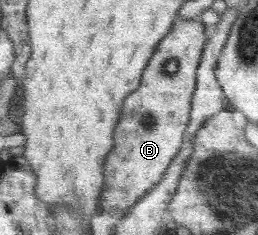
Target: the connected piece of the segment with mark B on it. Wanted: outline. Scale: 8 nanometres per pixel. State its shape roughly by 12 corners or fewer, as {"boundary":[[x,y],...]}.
{"boundary":[[180,19],[125,105],[103,212],[166,176],[210,41]]}

